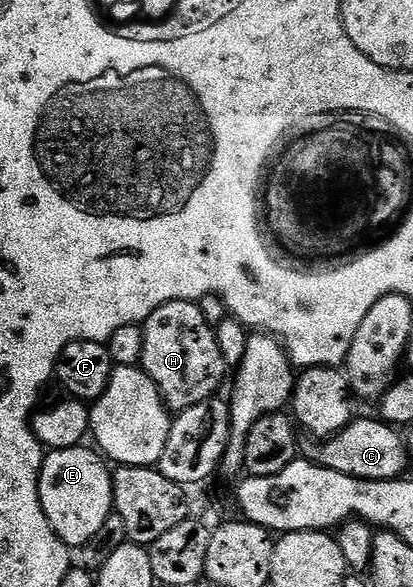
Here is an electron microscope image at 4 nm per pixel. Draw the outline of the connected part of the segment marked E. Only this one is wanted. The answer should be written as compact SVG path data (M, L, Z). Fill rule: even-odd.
M77 445L71 449L55 449L45 454L42 473L38 476L40 503L54 534L65 545L80 547L100 531L104 519L114 512L114 478L112 469L101 452Z

